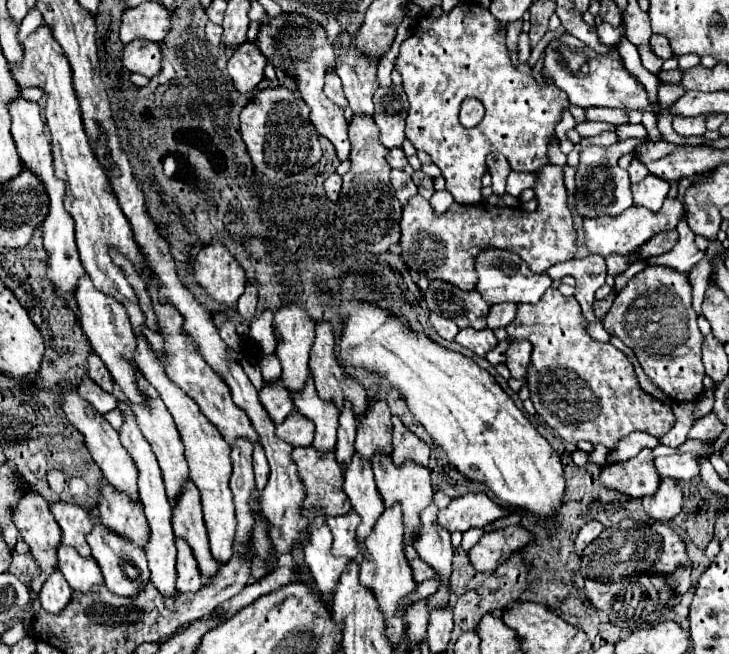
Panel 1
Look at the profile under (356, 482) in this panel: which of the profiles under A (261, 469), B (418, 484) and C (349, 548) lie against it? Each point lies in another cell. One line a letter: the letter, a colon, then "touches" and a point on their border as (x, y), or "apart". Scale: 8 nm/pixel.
A: apart
B: touches (376, 486)
C: touches (355, 531)

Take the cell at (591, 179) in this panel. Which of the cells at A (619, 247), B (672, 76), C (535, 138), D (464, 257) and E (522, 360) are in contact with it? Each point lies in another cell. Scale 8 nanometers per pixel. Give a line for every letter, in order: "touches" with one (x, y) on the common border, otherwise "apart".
A: touches (608, 215)
B: apart
C: apart
D: touches (569, 202)
E: apart

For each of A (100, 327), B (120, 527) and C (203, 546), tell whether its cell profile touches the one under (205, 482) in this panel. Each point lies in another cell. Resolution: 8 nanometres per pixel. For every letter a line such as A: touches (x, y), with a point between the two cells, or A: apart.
A: touches (134, 355)
B: apart
C: touches (205, 523)

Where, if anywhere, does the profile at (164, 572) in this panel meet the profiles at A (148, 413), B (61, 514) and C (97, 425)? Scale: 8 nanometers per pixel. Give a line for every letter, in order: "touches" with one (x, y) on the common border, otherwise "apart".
A: touches (153, 453)
B: apart
C: touches (135, 465)

